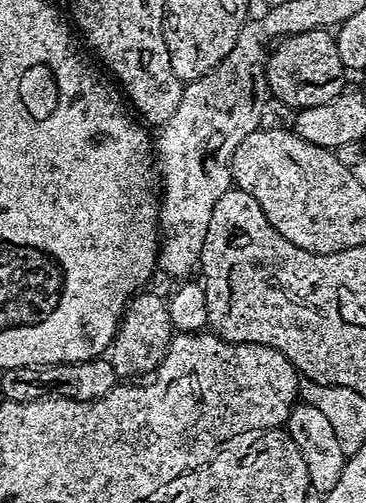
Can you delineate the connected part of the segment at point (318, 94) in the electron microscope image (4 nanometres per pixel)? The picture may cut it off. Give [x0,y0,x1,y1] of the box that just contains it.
[265,29,345,109]

